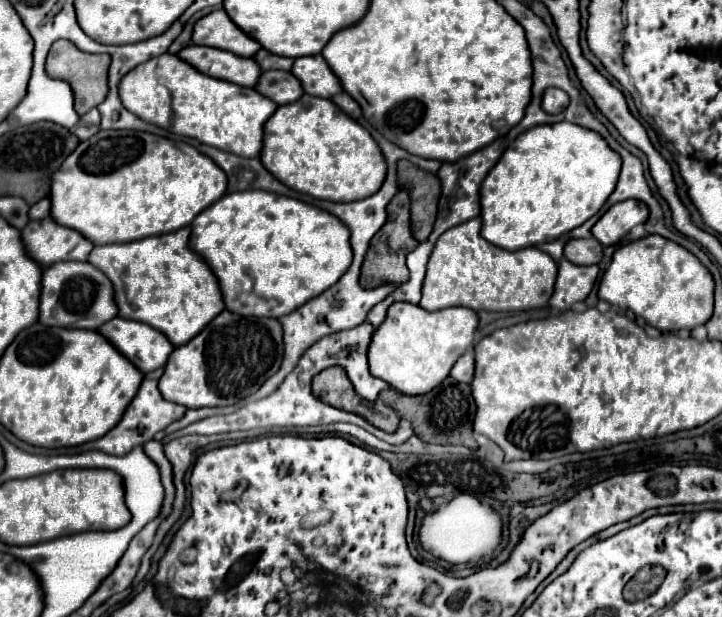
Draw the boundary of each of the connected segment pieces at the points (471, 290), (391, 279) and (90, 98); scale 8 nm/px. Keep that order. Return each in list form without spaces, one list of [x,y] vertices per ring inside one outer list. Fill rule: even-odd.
[[[476,217],[476,219],[470,219],[466,223],[460,223],[448,229],[442,237],[438,237],[434,251],[430,255],[430,261],[428,261],[420,307],[426,311],[438,311],[438,309],[456,307],[456,305],[462,305],[474,311],[482,311],[482,309],[486,311],[526,311],[526,309],[548,305],[552,297],[554,281],[556,281],[556,261],[548,253],[536,247],[526,247],[518,251],[500,249],[488,243],[486,239],[482,239],[480,223],[482,223],[480,217]]]
[[[400,191],[400,193],[396,193],[396,197],[388,205],[388,221],[386,221],[386,225],[370,241],[366,259],[362,263],[360,285],[364,289],[372,289],[372,287],[380,287],[384,283],[400,285],[400,283],[408,281],[410,271],[406,267],[406,255],[416,245],[418,245],[418,241],[412,237],[412,231],[410,231],[410,195],[406,191]]]
[[[60,39],[52,45],[48,59],[46,59],[46,73],[54,79],[64,79],[70,83],[74,91],[74,105],[80,115],[86,115],[92,107],[98,107],[104,97],[108,95],[108,69],[110,69],[110,55],[90,55],[80,51],[72,41]]]

